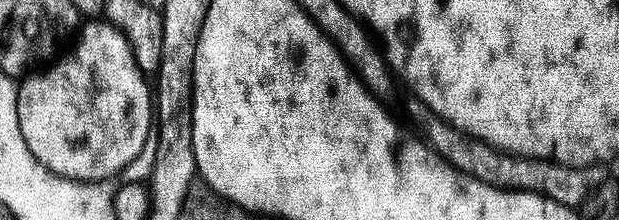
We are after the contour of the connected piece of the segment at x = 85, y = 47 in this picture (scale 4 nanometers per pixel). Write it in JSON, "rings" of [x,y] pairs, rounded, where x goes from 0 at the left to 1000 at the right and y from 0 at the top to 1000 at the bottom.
{"rings":[[[163,82],[139,109],[144,114],[139,127],[136,114],[123,168],[118,236],[100,250],[79,300],[87,309],[55,323],[27,382],[31,591],[50,700],[79,782],[111,818],[170,827],[187,782],[200,786],[205,750],[231,682],[250,564],[250,491],[244,468],[242,386],[241,400],[234,386],[236,350],[221,305],[221,268],[195,141]]]}

